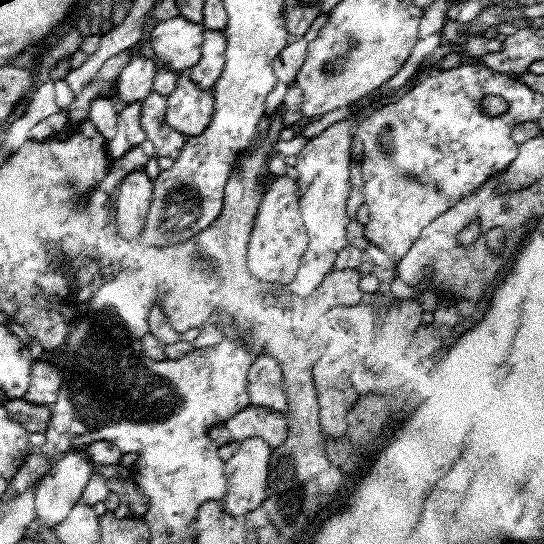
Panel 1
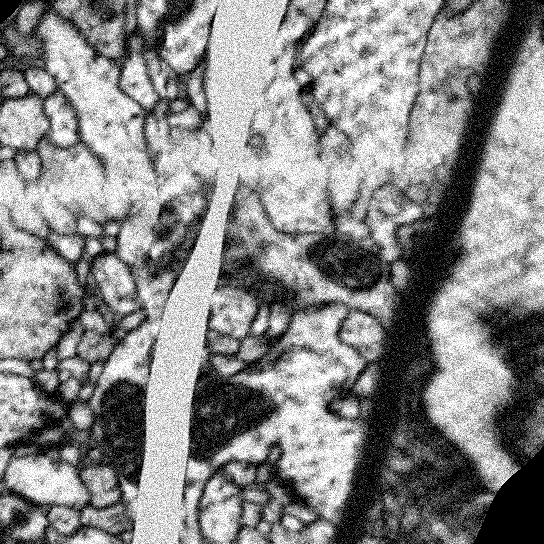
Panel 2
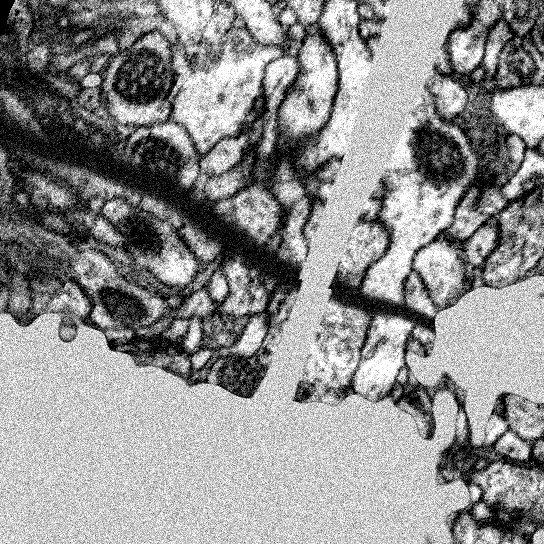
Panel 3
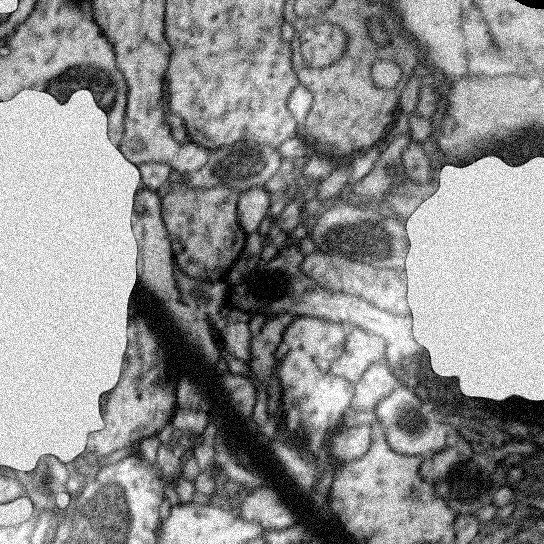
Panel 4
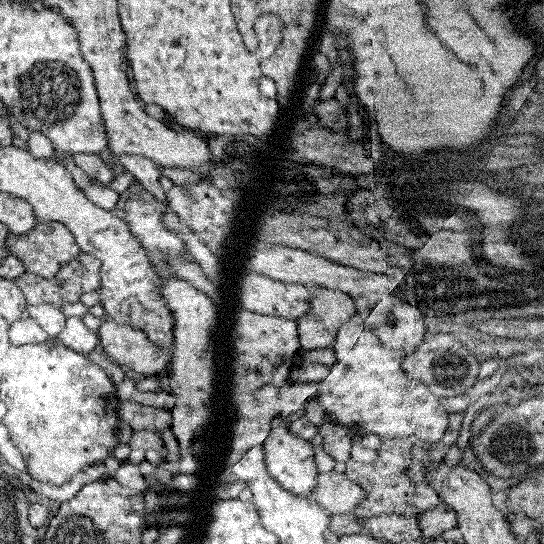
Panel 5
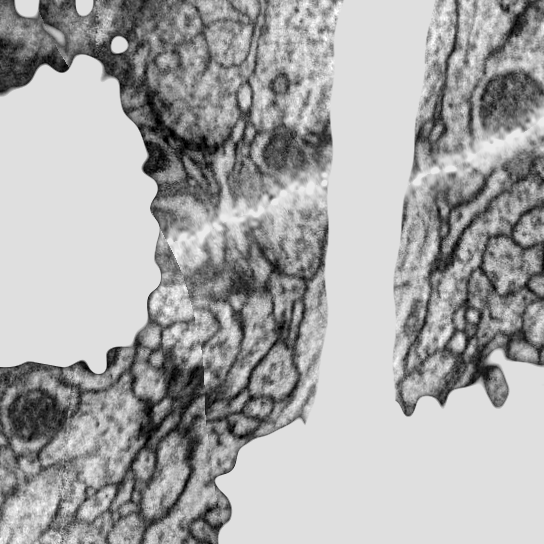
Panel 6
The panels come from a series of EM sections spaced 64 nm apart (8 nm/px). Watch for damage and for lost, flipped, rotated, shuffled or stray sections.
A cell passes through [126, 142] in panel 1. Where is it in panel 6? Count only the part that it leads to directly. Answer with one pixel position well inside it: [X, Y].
[470, 353]

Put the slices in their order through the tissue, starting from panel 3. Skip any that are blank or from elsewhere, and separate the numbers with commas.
3, 6, 4, 5, 2, 1

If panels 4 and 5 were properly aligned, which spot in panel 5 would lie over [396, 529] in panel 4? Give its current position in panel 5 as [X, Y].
[387, 417]

